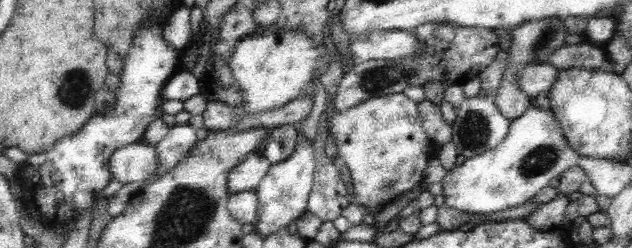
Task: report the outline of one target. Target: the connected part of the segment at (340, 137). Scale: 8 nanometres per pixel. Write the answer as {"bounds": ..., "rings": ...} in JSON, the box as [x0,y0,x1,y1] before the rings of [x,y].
{"bounds":[327,92,436,214],"rings":[[[403,92],[373,97],[343,112],[335,112],[333,119],[328,123],[327,134],[337,144],[337,155],[349,171],[350,182],[353,183],[356,193],[352,197],[353,203],[357,207],[366,207],[370,213],[378,214],[397,197],[423,182],[427,163],[436,153],[435,146],[424,131],[419,118],[419,106]]]}

